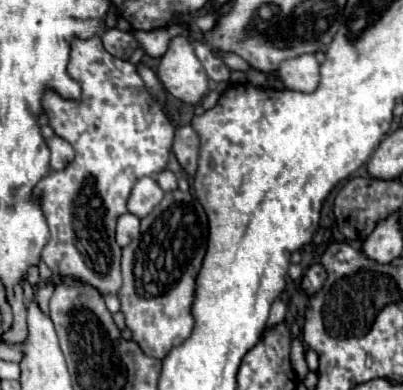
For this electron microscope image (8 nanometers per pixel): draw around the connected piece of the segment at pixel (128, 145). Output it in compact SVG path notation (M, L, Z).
M99 34L87 40L77 36L73 38L67 72L73 80L81 84L83 98L67 100L55 90L47 90L43 94L41 106L45 116L49 118L49 126L53 128L53 132L73 146L75 158L63 170L47 174L33 188L33 198L39 202L49 224L51 240L47 244L47 252L57 264L57 274L75 276L87 284L95 284L95 288L99 288L99 292L103 294L115 294L121 288L121 248L115 242L117 218L127 212L125 204L135 180L143 176L155 176L165 170L173 142L173 124L169 122L163 106L147 92L141 76L137 74L137 68L129 60L111 56L103 48Z

